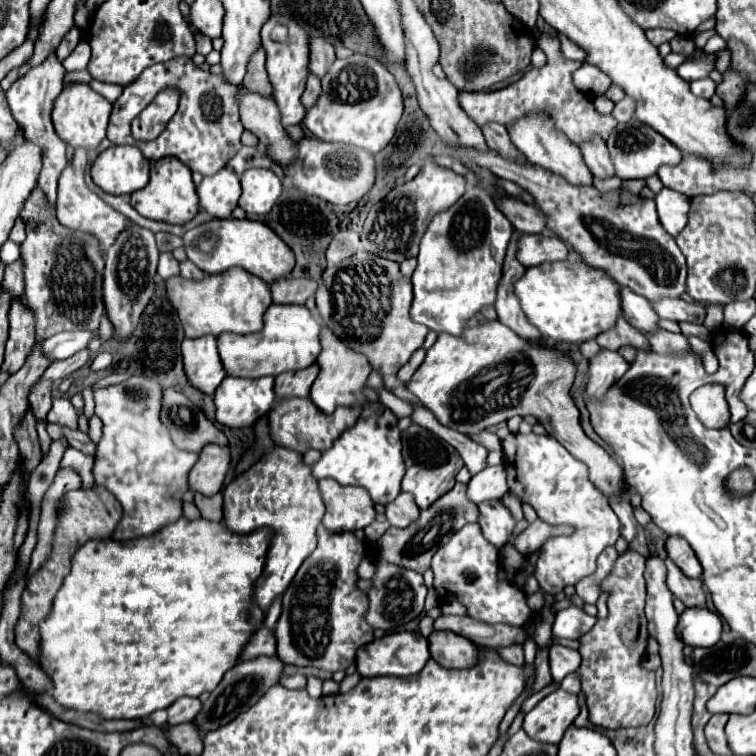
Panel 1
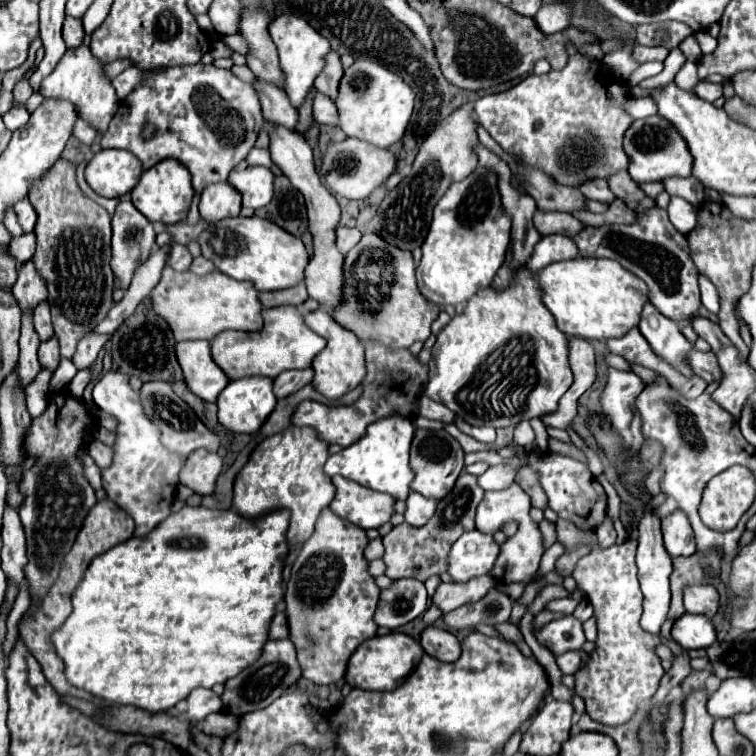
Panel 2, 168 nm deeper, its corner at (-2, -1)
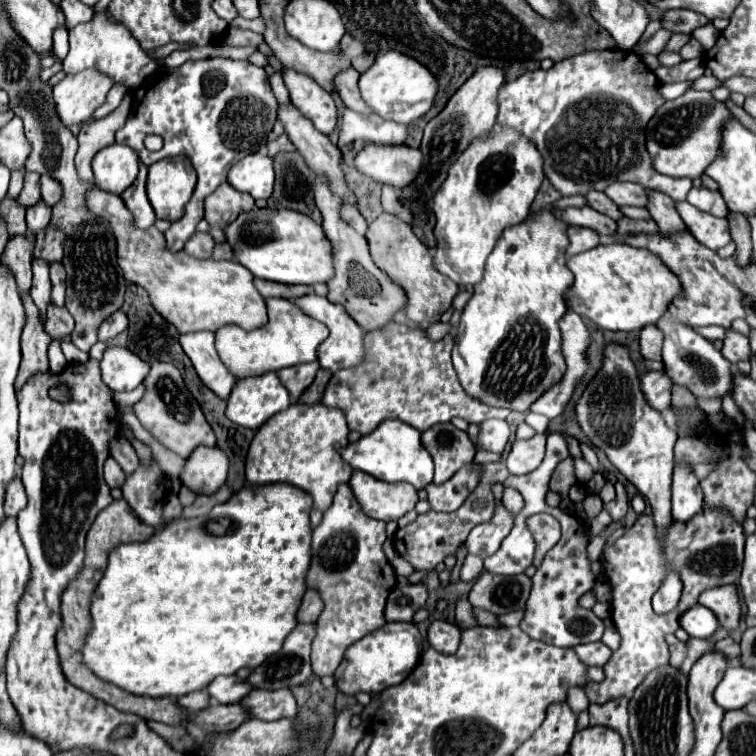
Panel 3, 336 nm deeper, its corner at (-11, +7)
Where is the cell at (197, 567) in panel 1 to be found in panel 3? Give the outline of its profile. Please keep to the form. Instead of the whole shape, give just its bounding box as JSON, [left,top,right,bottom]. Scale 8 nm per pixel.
[84,483,312,697]

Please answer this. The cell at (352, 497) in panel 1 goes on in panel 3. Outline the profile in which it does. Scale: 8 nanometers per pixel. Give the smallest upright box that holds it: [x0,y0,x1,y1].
[350,471,418,521]

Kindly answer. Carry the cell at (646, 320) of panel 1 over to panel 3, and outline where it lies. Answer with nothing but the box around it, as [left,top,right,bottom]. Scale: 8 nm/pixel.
[656,317,734,399]

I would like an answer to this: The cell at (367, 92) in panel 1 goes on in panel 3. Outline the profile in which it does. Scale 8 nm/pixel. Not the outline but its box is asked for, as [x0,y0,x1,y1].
[360,51,438,125]

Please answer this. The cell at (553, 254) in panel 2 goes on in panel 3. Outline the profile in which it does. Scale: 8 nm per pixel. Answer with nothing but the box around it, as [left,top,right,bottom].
[566,227,600,255]

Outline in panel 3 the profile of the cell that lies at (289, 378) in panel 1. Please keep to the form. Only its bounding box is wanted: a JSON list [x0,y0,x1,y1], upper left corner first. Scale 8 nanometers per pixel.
[276,361,320,401]

